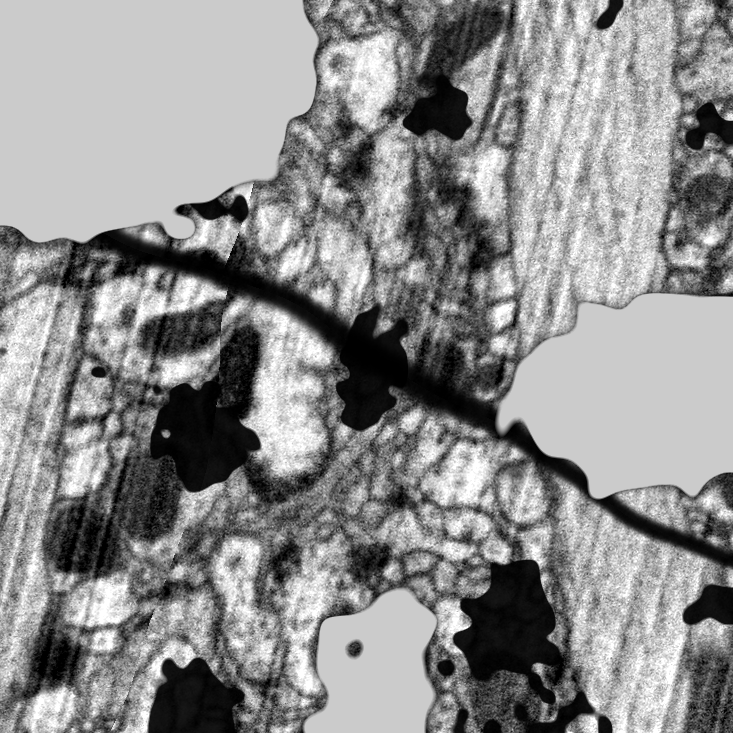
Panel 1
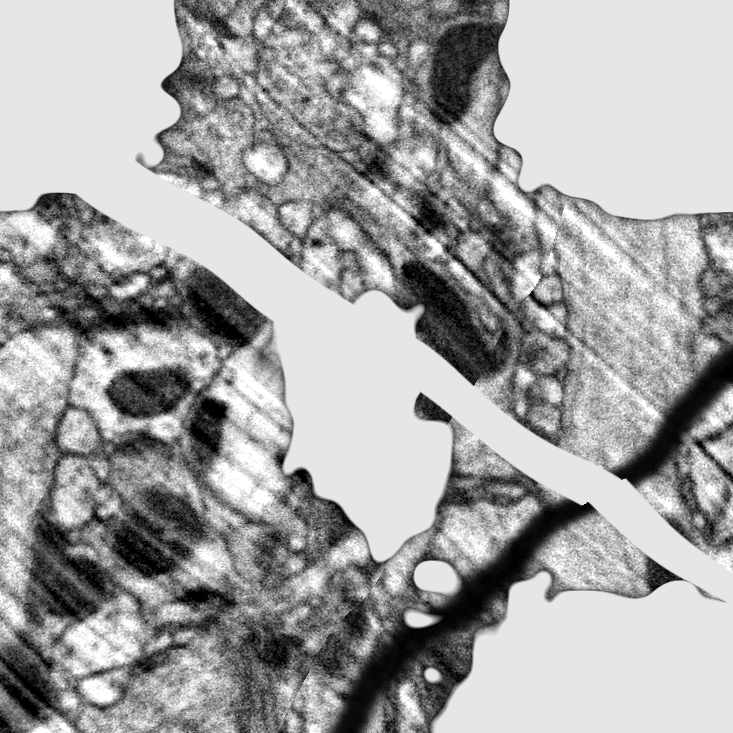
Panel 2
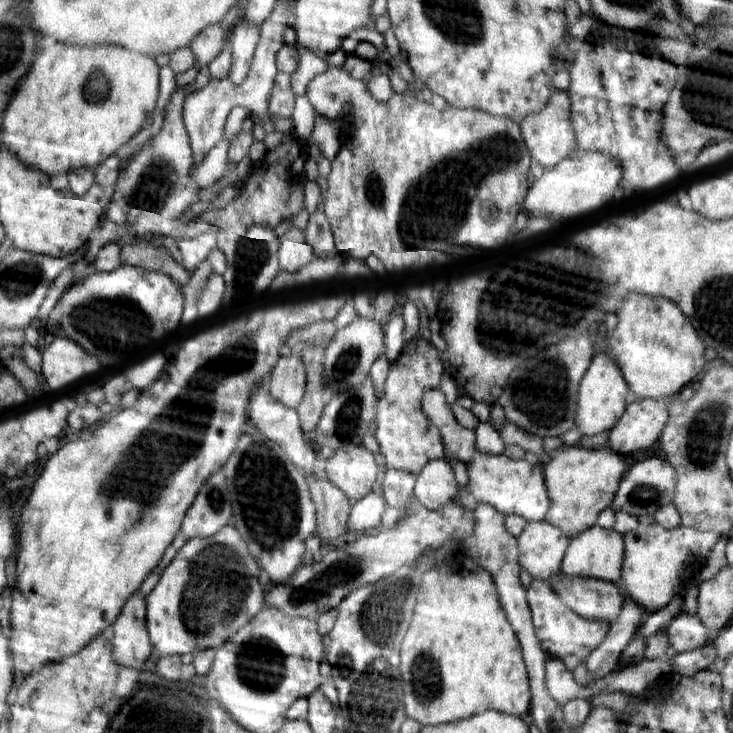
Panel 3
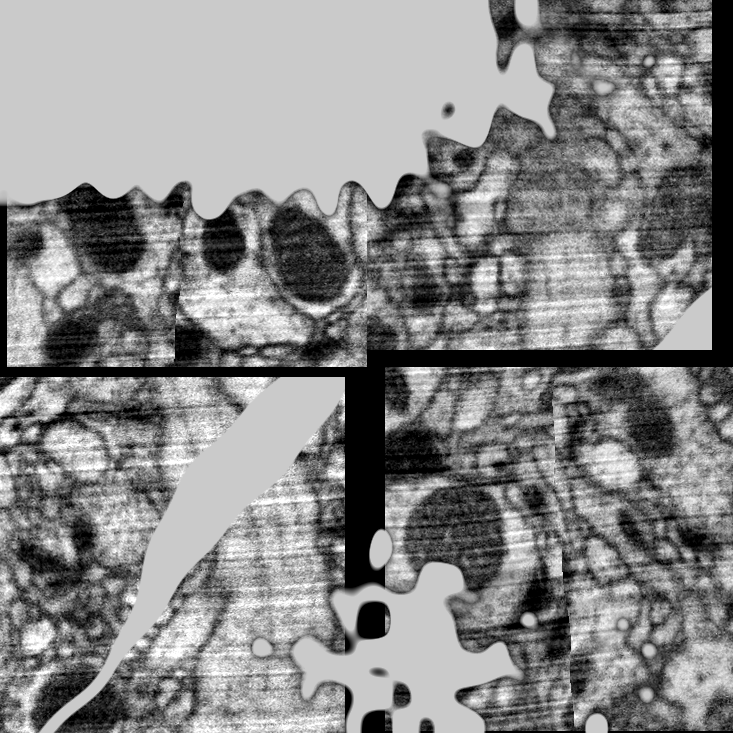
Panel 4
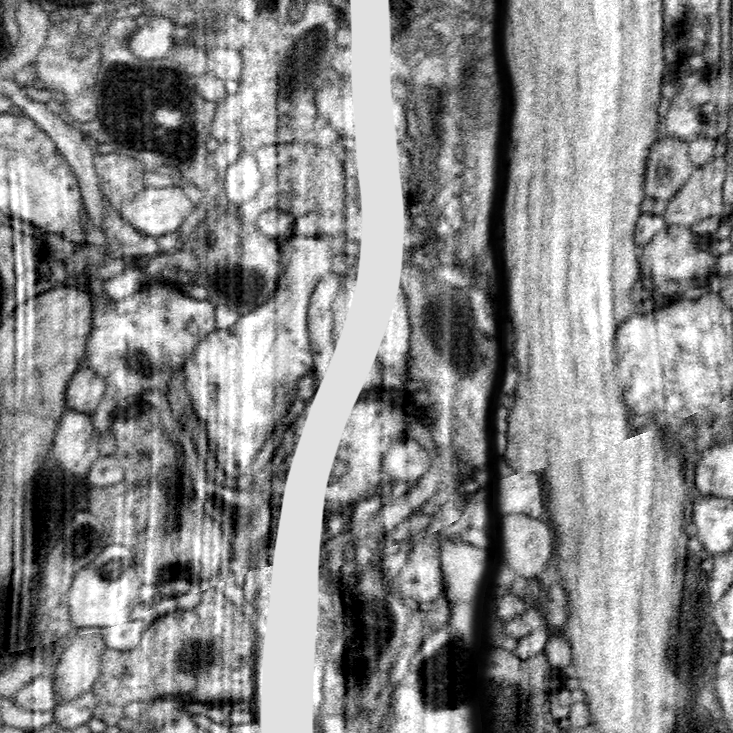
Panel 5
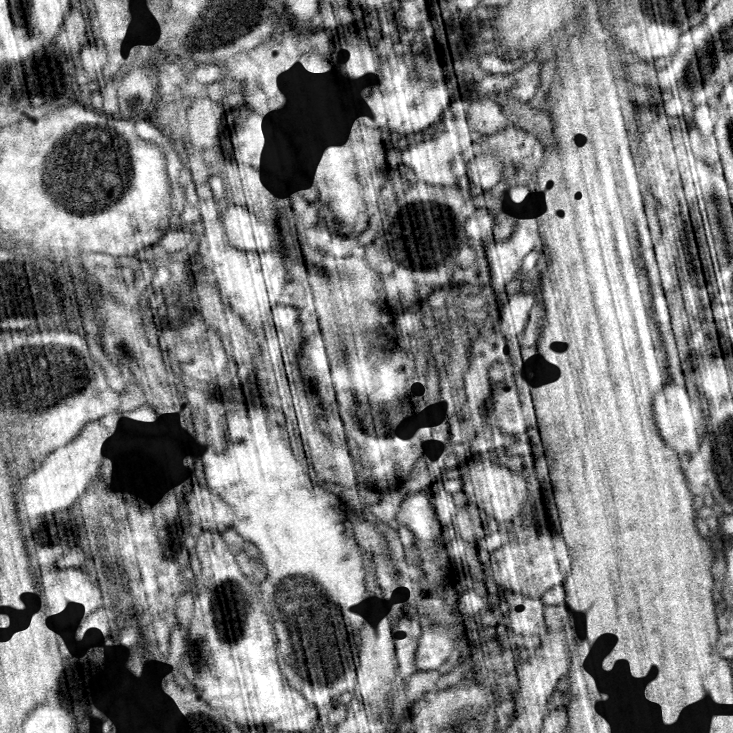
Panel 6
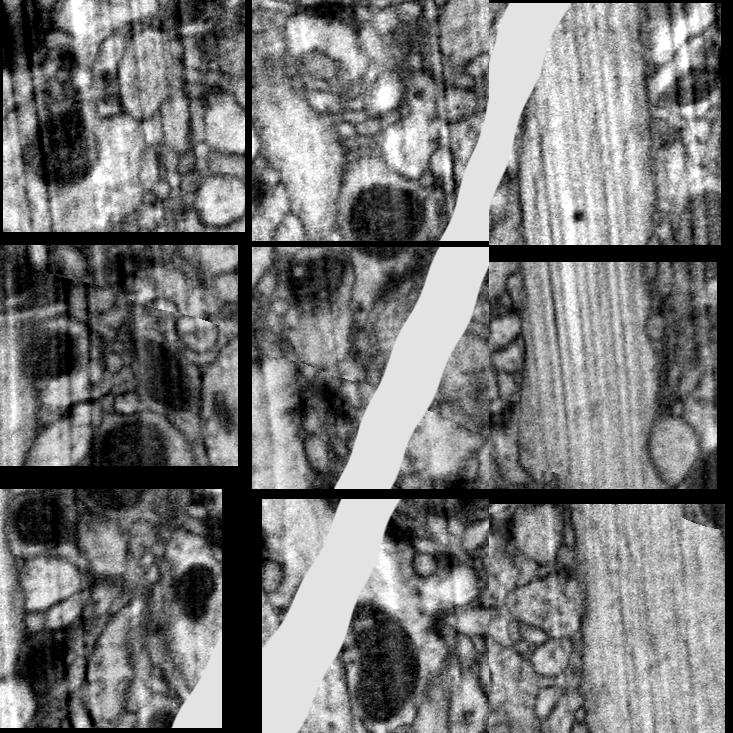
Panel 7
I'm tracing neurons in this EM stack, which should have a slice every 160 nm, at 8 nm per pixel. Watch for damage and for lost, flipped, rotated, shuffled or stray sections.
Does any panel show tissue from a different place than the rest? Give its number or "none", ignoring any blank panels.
3

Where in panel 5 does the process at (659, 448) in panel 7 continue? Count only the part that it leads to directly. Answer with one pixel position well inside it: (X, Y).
(732, 470)

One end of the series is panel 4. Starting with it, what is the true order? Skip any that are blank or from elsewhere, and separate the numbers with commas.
4, 6, 7, 1, 2, 5

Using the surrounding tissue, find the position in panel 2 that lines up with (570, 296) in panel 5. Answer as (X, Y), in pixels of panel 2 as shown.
(631, 281)

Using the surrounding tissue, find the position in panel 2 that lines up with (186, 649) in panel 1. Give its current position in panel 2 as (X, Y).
(182, 714)

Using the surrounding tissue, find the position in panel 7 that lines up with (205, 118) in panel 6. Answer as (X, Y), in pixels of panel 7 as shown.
(173, 93)

